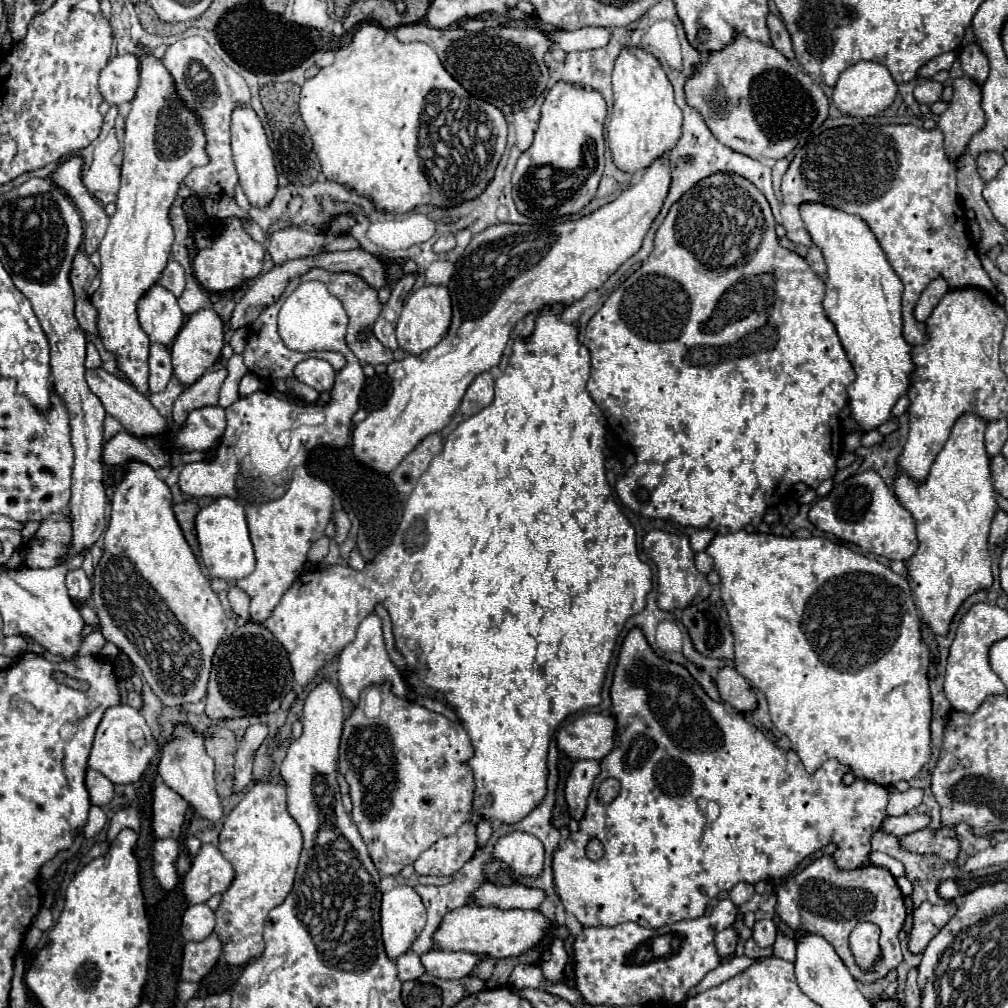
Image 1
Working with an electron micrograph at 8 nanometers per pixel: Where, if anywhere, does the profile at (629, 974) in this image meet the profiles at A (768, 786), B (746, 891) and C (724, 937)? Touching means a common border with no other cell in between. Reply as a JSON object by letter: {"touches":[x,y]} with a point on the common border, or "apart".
{"A":{"touches":[642,925]},"B":{"touches":[732,902]},"C":{"touches":[713,940]}}

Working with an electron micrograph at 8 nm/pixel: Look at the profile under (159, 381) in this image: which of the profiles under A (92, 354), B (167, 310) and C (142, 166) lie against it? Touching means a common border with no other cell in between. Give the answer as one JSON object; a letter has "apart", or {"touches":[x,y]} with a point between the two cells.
{"A":"apart","B":{"touches":[161,343]},"C":{"touches":[148,369]}}

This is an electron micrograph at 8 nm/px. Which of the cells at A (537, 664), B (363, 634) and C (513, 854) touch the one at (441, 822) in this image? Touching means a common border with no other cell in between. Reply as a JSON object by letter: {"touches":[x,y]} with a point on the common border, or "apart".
{"A":{"touches":[470,766]},"B":{"touches":[407,699]},"C":"apart"}

